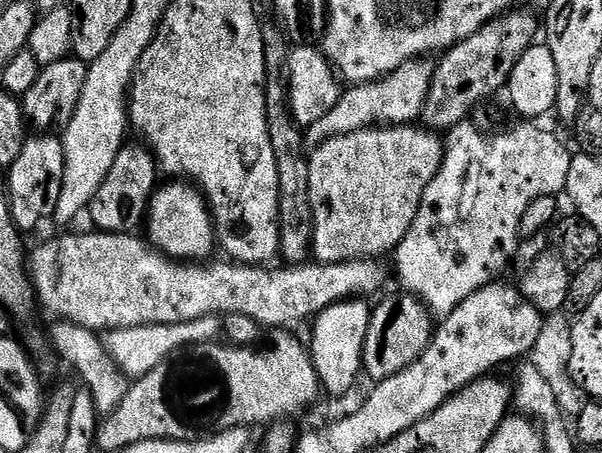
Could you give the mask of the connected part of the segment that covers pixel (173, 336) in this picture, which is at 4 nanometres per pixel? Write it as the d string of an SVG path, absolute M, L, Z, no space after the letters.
M219 316L203 317L197 321L187 321L177 325L143 325L142 327L126 327L125 329L109 329L102 340L110 359L129 379L145 377L162 359L179 354L185 347L211 342L222 333L222 321Z

